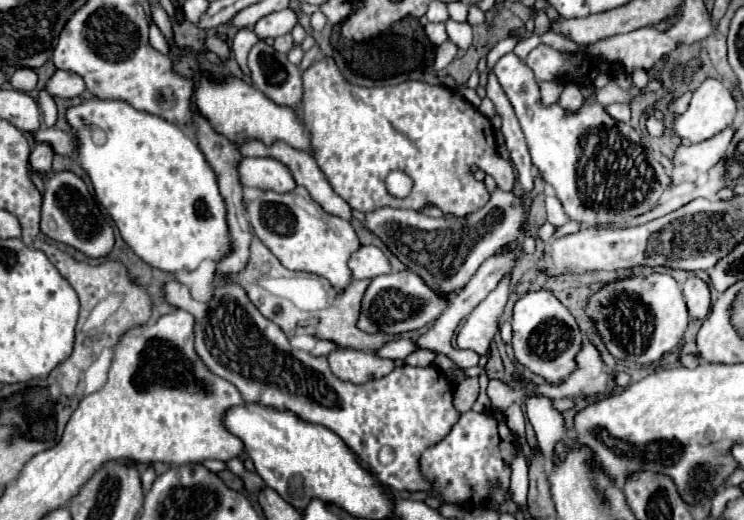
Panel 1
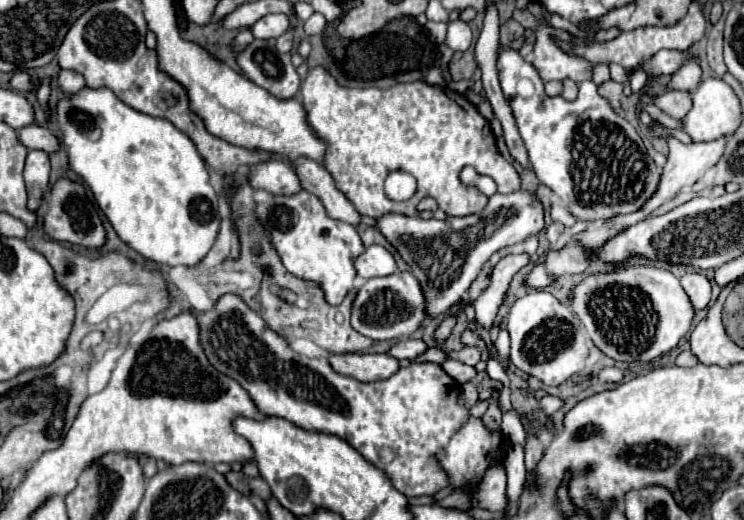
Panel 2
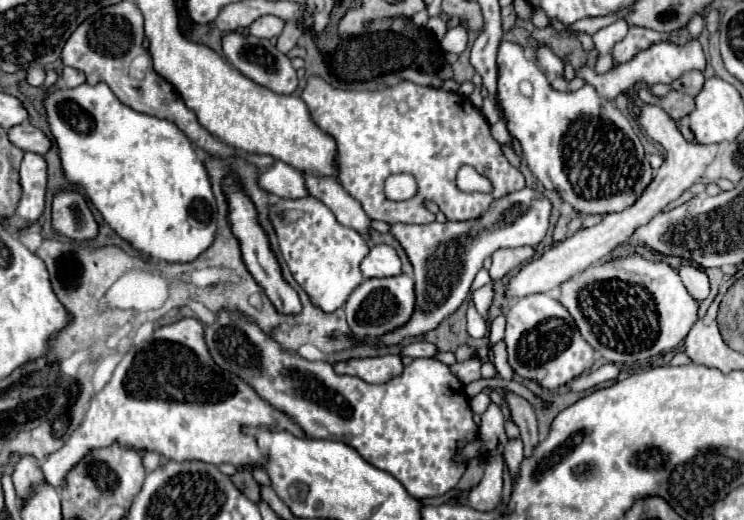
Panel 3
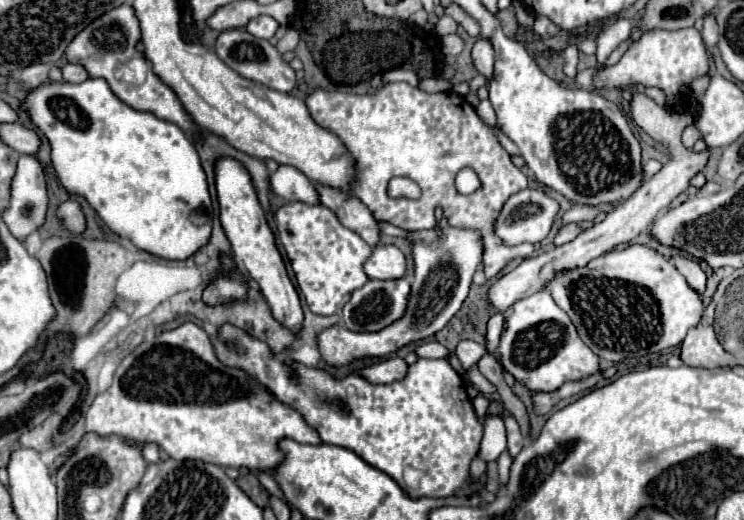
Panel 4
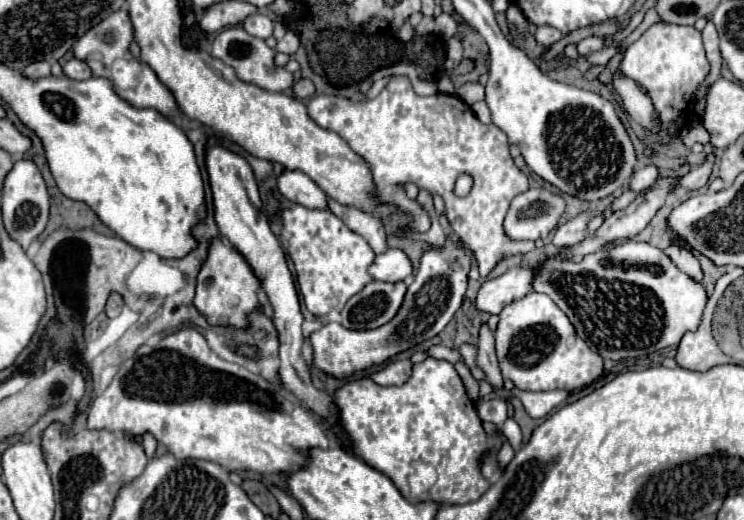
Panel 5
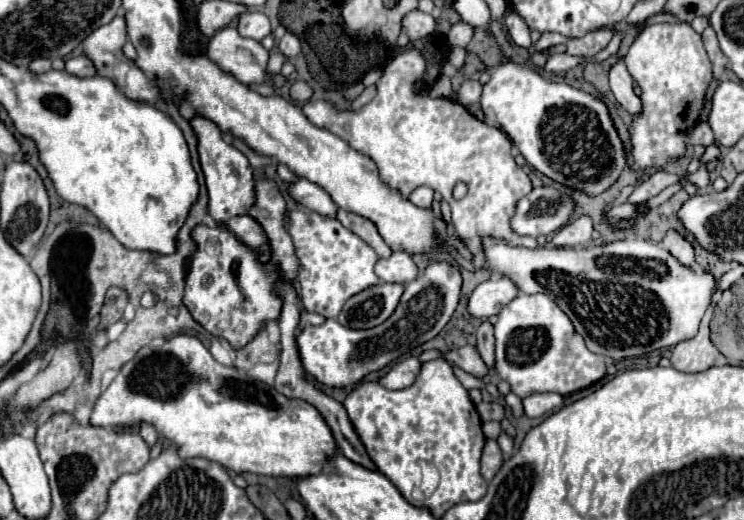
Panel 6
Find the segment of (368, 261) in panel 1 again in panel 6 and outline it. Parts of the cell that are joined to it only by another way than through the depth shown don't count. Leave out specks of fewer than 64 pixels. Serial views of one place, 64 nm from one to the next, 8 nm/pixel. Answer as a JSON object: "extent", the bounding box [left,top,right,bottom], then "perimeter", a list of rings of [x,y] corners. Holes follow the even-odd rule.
{"extent":[374,252,416,284],"perimeter":[[[392,252],[390,258],[380,258],[376,262],[374,272],[382,282],[406,284],[416,278],[416,264],[408,252]]]}

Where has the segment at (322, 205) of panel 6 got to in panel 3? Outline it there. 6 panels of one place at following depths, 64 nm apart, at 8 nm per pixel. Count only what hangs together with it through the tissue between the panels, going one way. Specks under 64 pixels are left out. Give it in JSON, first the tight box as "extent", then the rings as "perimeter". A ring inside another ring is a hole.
{"extent":[258,160,308,198],"perimeter":[[[276,160],[274,166],[270,166],[268,170],[262,170],[258,176],[258,184],[262,190],[276,194],[280,198],[308,196],[302,172],[282,160]]]}

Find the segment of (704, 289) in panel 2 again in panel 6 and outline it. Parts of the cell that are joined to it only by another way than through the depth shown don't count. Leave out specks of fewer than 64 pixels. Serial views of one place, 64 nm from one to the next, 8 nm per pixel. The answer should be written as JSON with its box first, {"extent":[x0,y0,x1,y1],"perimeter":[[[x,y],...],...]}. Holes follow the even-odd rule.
{"extent":[662,232,696,268],"perimeter":[[[668,232],[664,242],[662,242],[662,248],[668,250],[678,262],[682,262],[682,266],[696,268],[696,258],[694,258],[692,244],[686,242],[678,232]]]}

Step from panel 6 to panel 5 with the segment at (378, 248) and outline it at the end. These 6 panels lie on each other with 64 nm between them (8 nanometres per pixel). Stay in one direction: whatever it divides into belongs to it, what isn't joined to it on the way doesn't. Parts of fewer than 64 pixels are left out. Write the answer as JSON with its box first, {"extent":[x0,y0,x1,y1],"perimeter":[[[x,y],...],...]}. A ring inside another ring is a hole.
{"extent":[328,198,386,254],"perimeter":[[[328,198],[328,208],[356,234],[360,234],[370,248],[380,254],[384,252],[386,246],[386,230],[382,226],[382,220],[376,218],[374,214],[366,212],[366,210],[358,210],[356,206],[342,206],[340,202],[336,202],[334,198]]]}

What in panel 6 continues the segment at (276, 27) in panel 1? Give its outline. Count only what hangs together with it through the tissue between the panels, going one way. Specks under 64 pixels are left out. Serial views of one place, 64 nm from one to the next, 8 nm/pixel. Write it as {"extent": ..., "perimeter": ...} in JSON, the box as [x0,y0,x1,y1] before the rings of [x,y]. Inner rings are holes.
{"extent":[238,12,272,40],"perimeter":[[[246,12],[238,20],[238,32],[242,36],[262,40],[272,32],[272,26],[270,26],[270,20],[268,20],[266,14],[262,14],[262,12]]]}

